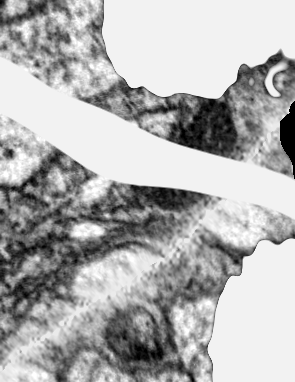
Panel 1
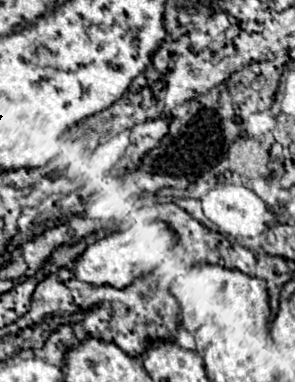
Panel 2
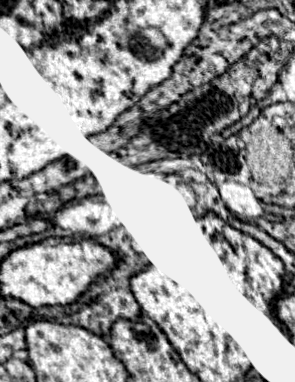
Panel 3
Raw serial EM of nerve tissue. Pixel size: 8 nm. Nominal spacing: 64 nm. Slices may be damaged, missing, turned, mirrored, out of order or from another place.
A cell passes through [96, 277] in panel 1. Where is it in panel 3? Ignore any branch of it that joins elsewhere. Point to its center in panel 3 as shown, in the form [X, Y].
[55, 273]

